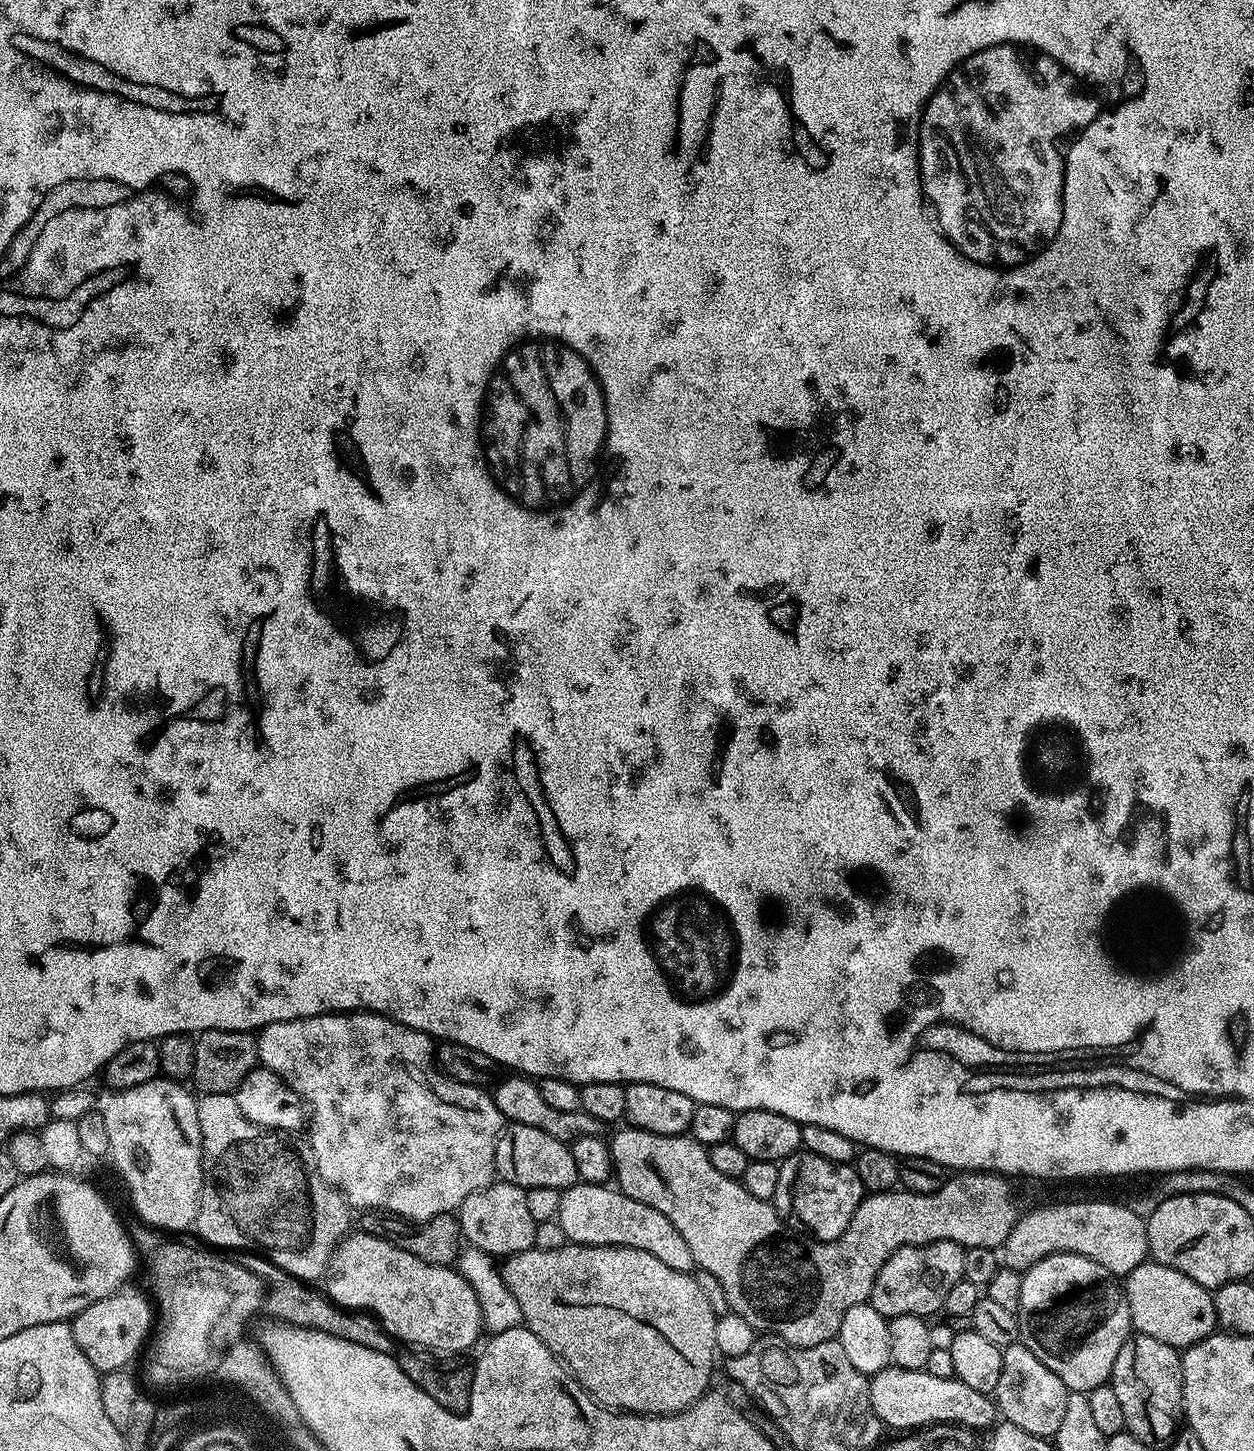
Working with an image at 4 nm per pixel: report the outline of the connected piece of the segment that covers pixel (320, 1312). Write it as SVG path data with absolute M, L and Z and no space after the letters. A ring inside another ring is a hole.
M288 1272L277 1273L280 1286L267 1287L266 1304L268 1300L269 1310L283 1323L295 1324L297 1327L322 1329L323 1332L334 1334L336 1337L346 1338L348 1341L358 1341L368 1348L379 1352L391 1353L394 1345L393 1337L378 1327L371 1319L363 1320L365 1317L359 1313L343 1309L333 1304L321 1291L320 1293L311 1285L300 1281Z

